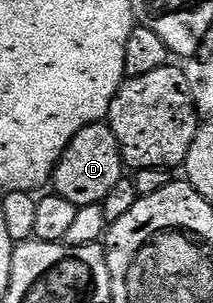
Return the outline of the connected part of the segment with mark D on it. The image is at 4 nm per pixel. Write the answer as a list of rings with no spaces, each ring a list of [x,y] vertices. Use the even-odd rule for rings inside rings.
[[[109,124],[89,125],[84,127],[84,131],[77,133],[72,143],[68,143],[68,147],[62,152],[58,166],[54,168],[52,189],[68,199],[68,203],[79,207],[101,205],[108,191],[112,191],[112,187],[116,187],[116,183],[123,180],[122,169],[124,170],[122,152]]]

